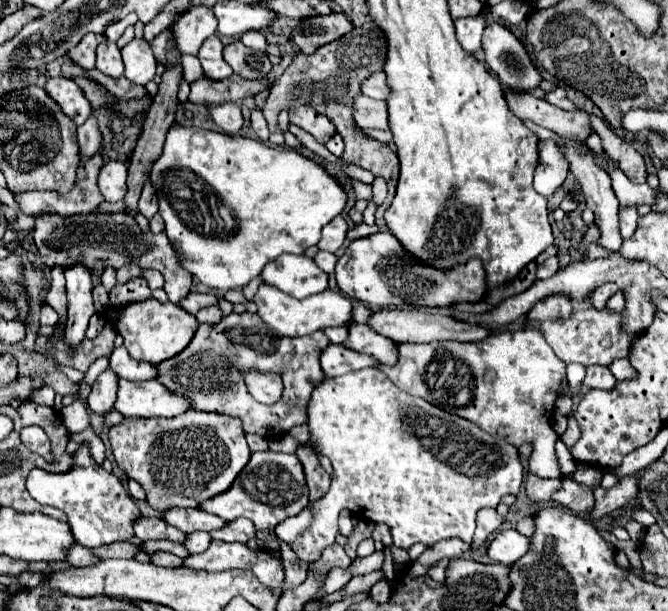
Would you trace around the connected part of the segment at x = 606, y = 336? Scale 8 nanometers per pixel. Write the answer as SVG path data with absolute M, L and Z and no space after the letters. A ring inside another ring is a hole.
M583 308L583 310L573 310L573 316L567 320L555 320L555 322L541 322L541 324L533 324L539 326L549 342L549 346L553 348L553 352L557 354L557 358L561 358L565 364L611 364L615 358L627 358L629 356L629 348L631 348L631 340L635 338L633 334L621 332L619 328L621 316L619 314L609 314L605 310L597 310L597 308Z

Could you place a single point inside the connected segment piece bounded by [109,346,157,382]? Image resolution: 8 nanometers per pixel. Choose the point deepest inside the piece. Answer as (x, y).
(121, 363)

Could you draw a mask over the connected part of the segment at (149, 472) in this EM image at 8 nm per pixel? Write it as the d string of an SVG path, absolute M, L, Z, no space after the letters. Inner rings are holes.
M189 410L175 418L125 418L119 426L109 430L109 440L117 466L127 478L133 478L143 486L147 502L159 512L175 506L197 508L203 500L225 492L251 456L239 418L199 410Z

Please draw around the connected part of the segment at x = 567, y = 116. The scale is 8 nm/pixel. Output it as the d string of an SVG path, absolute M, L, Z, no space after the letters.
M505 88L505 98L515 116L521 120L531 120L539 126L545 126L561 136L575 136L585 140L591 132L587 112L577 110L577 112L565 112L547 100L535 98L531 92L509 92Z

